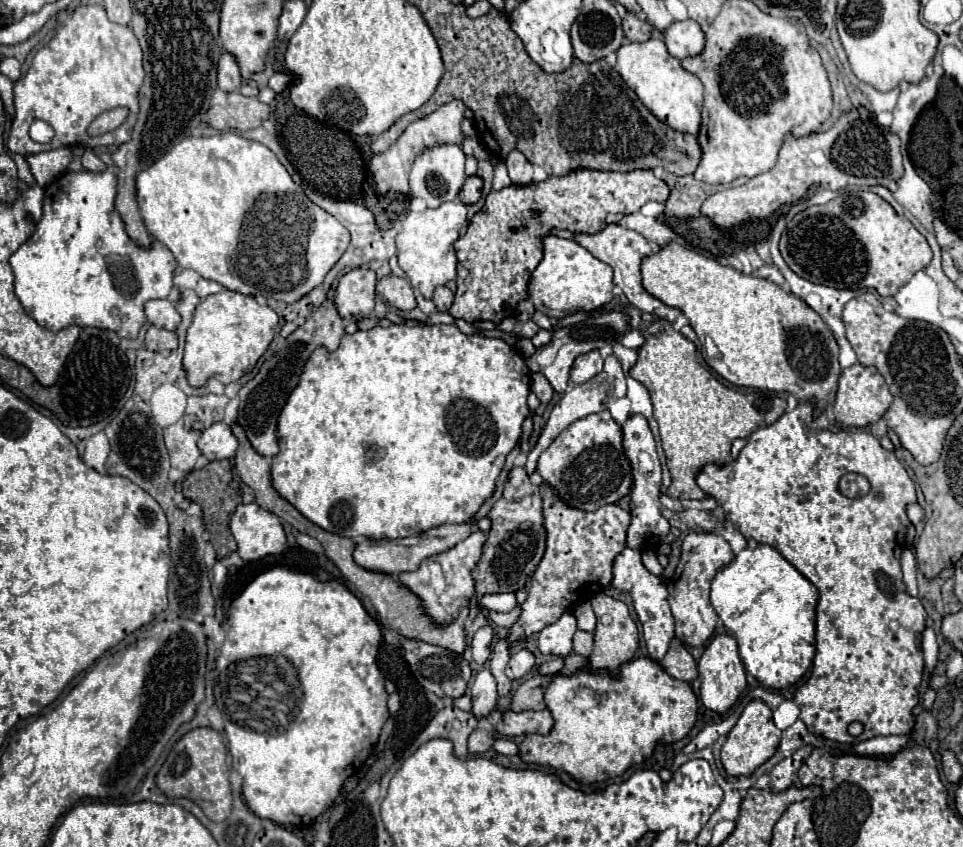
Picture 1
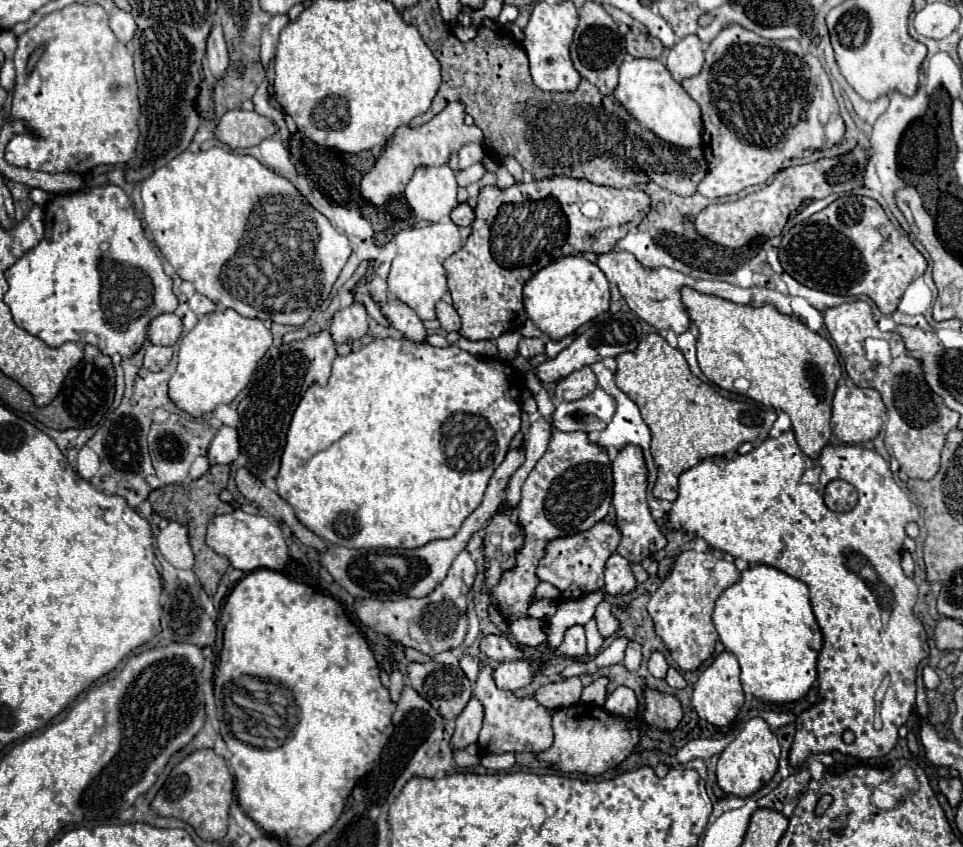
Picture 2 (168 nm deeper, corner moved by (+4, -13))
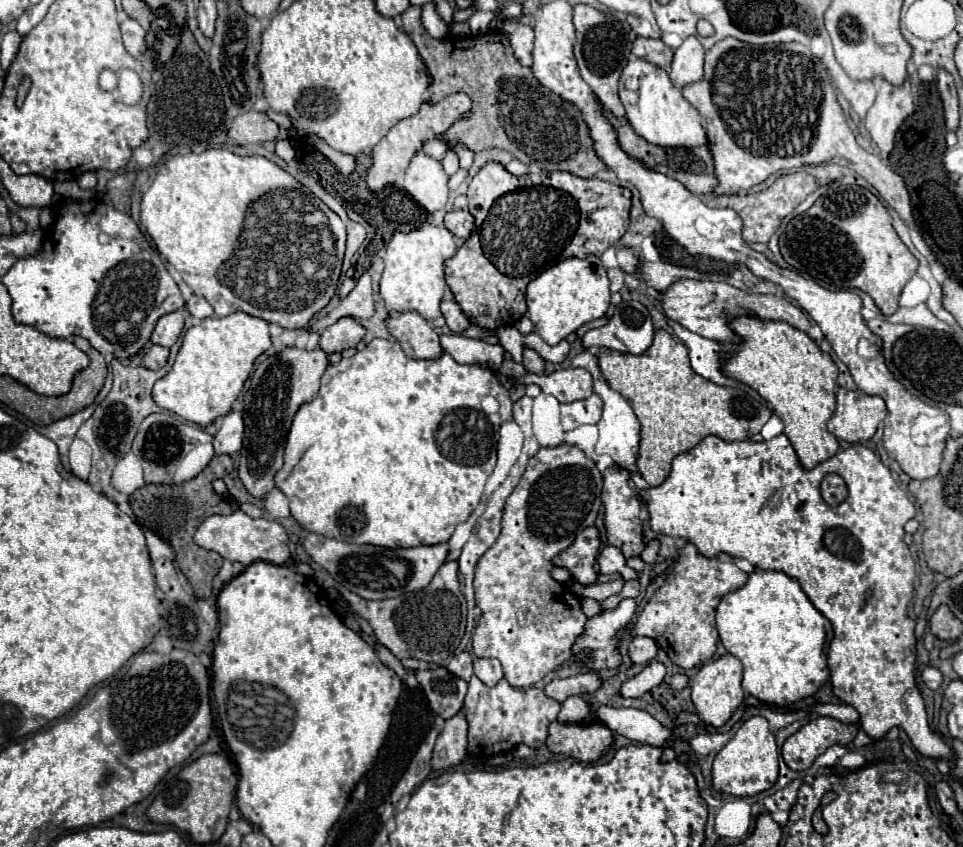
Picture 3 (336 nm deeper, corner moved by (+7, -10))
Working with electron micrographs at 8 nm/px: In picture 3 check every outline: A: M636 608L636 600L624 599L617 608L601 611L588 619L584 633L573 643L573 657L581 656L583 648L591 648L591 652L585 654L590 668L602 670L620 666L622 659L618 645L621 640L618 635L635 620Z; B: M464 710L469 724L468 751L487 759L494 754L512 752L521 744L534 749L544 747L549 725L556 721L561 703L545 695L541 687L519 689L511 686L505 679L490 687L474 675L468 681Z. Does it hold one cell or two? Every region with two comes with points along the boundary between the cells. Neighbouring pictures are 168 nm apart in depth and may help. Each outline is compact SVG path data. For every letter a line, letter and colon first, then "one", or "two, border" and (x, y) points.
A: one
B: one

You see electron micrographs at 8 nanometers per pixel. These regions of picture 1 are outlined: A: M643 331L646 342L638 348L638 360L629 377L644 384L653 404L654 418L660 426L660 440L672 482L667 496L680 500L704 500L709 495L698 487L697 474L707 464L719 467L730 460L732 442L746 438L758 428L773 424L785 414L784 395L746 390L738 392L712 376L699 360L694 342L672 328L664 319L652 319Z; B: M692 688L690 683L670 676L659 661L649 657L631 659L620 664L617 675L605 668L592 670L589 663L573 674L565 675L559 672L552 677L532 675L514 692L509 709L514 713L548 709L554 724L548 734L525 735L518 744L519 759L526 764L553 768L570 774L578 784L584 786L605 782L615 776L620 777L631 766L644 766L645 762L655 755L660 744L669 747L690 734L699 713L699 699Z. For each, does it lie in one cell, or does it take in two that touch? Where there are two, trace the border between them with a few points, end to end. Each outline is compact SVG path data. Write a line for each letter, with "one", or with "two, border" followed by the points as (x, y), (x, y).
A: one
B: two, border (551, 677), (542, 697), (545, 708)

